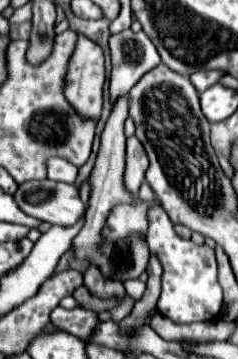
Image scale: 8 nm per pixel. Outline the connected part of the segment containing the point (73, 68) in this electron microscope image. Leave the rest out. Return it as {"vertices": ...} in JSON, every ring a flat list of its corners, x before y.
{"vertices":[[77,34,75,50,73,50,69,64,67,64,63,94,65,94,67,102,75,108,75,112,83,120,99,122,101,110,103,110,103,84,105,84,105,54,103,54,103,48,97,42,93,42,91,38,87,38,85,34]]}

